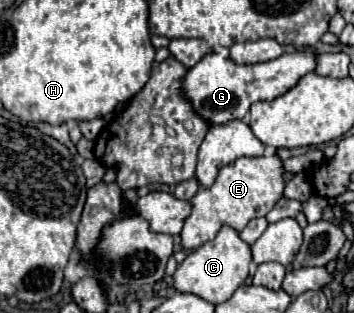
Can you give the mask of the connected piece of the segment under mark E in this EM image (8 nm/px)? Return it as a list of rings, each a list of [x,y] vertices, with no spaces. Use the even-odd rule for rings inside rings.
[[[276,153],[262,157],[240,157],[234,163],[222,167],[214,185],[210,189],[200,189],[192,197],[192,213],[186,219],[180,235],[182,247],[196,249],[202,243],[212,241],[222,225],[230,225],[240,233],[248,221],[264,217],[284,197],[284,173],[284,163]]]

